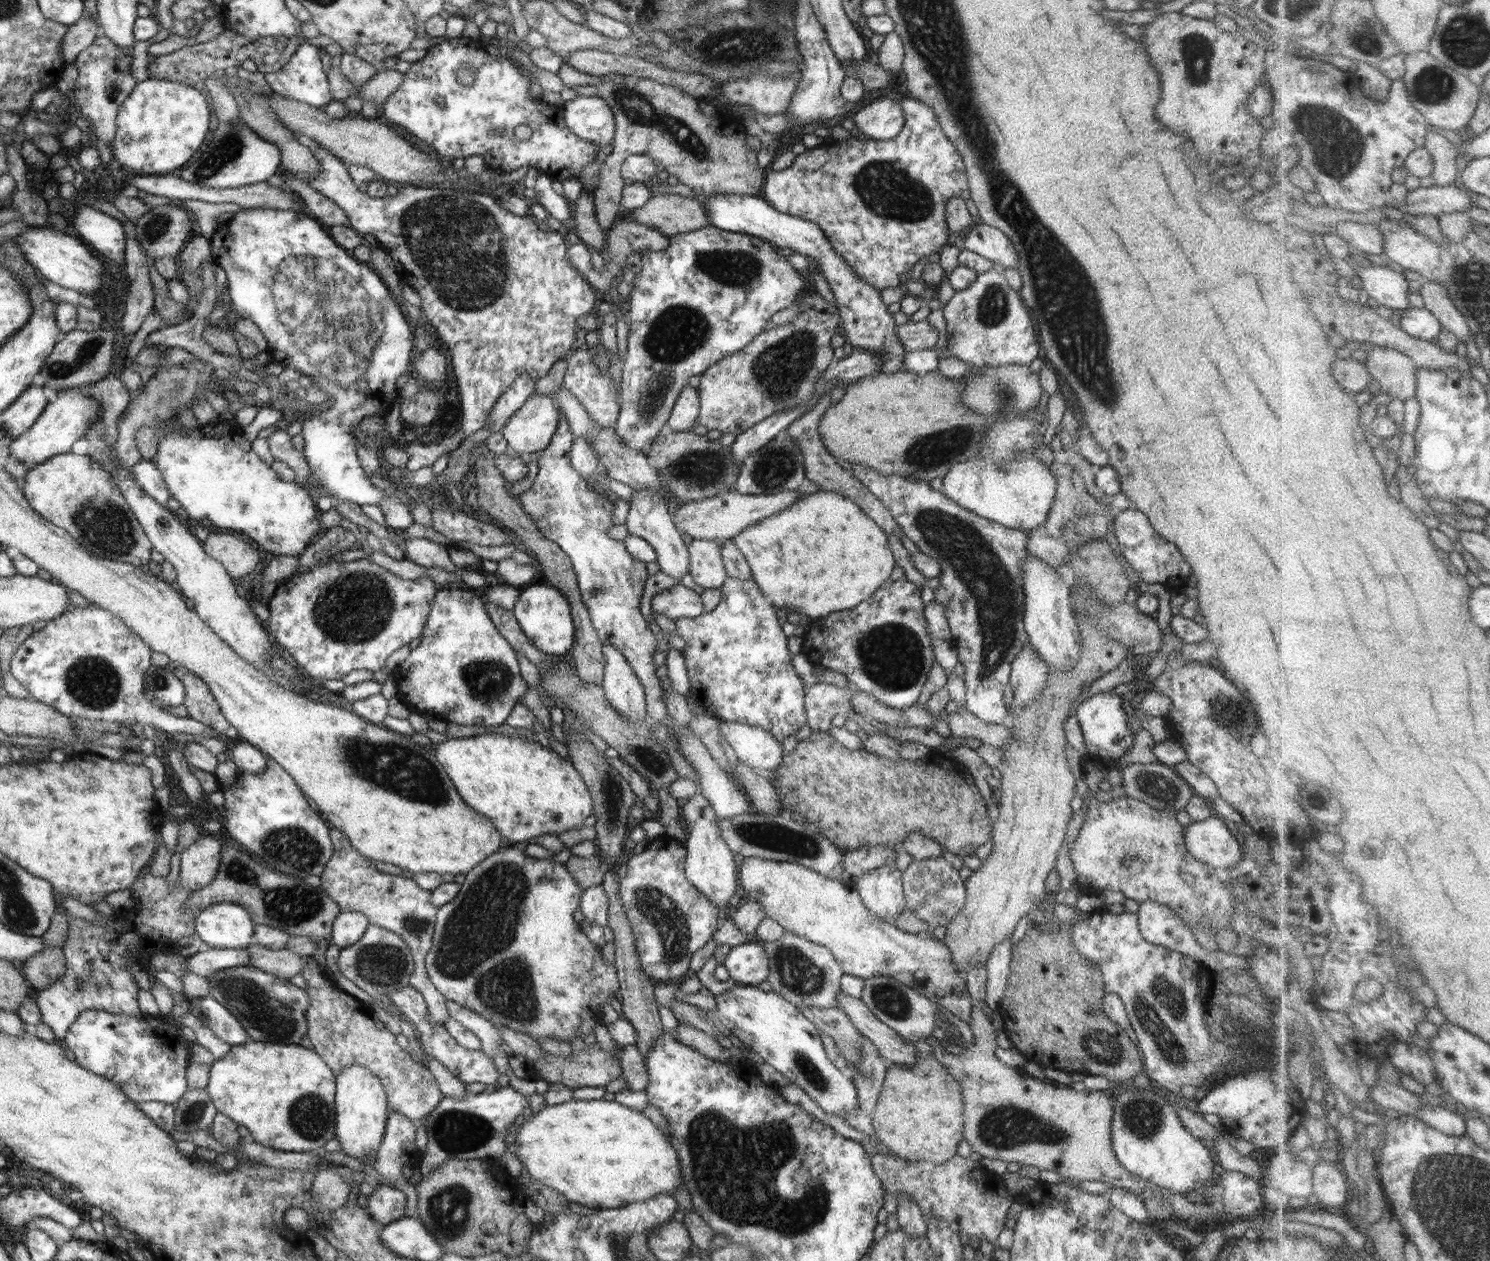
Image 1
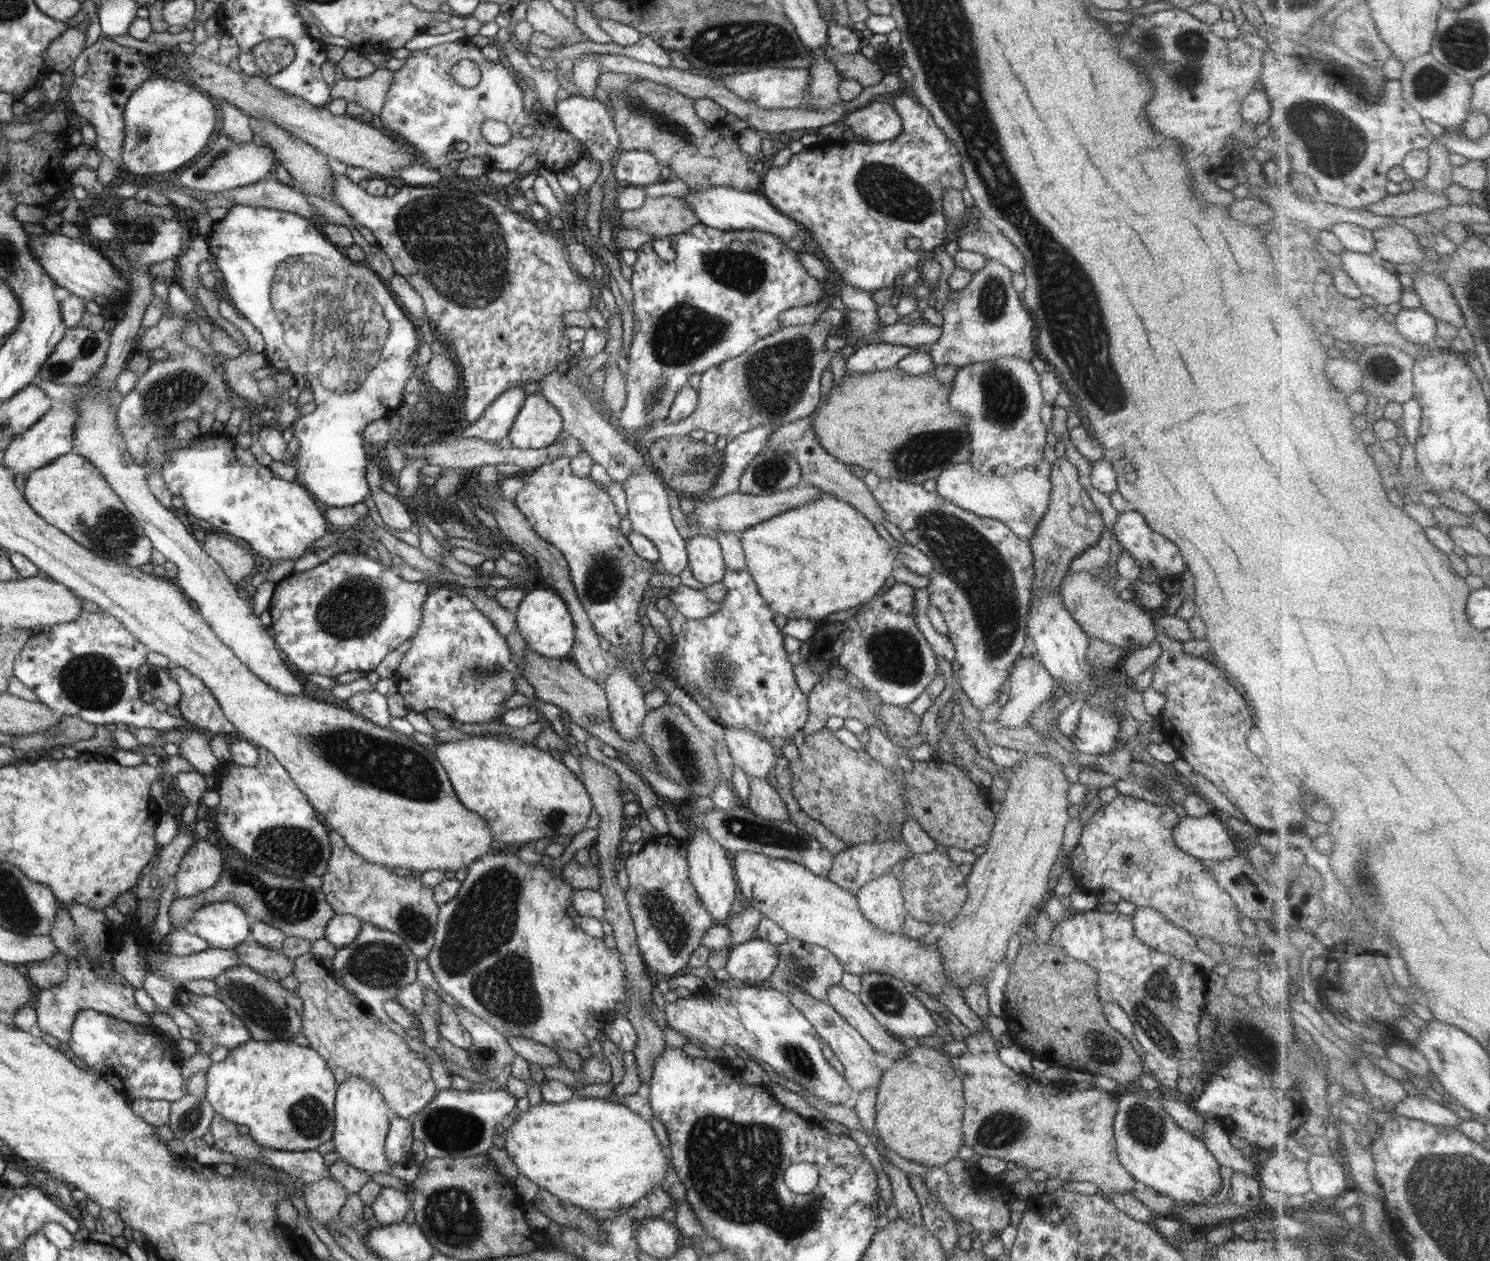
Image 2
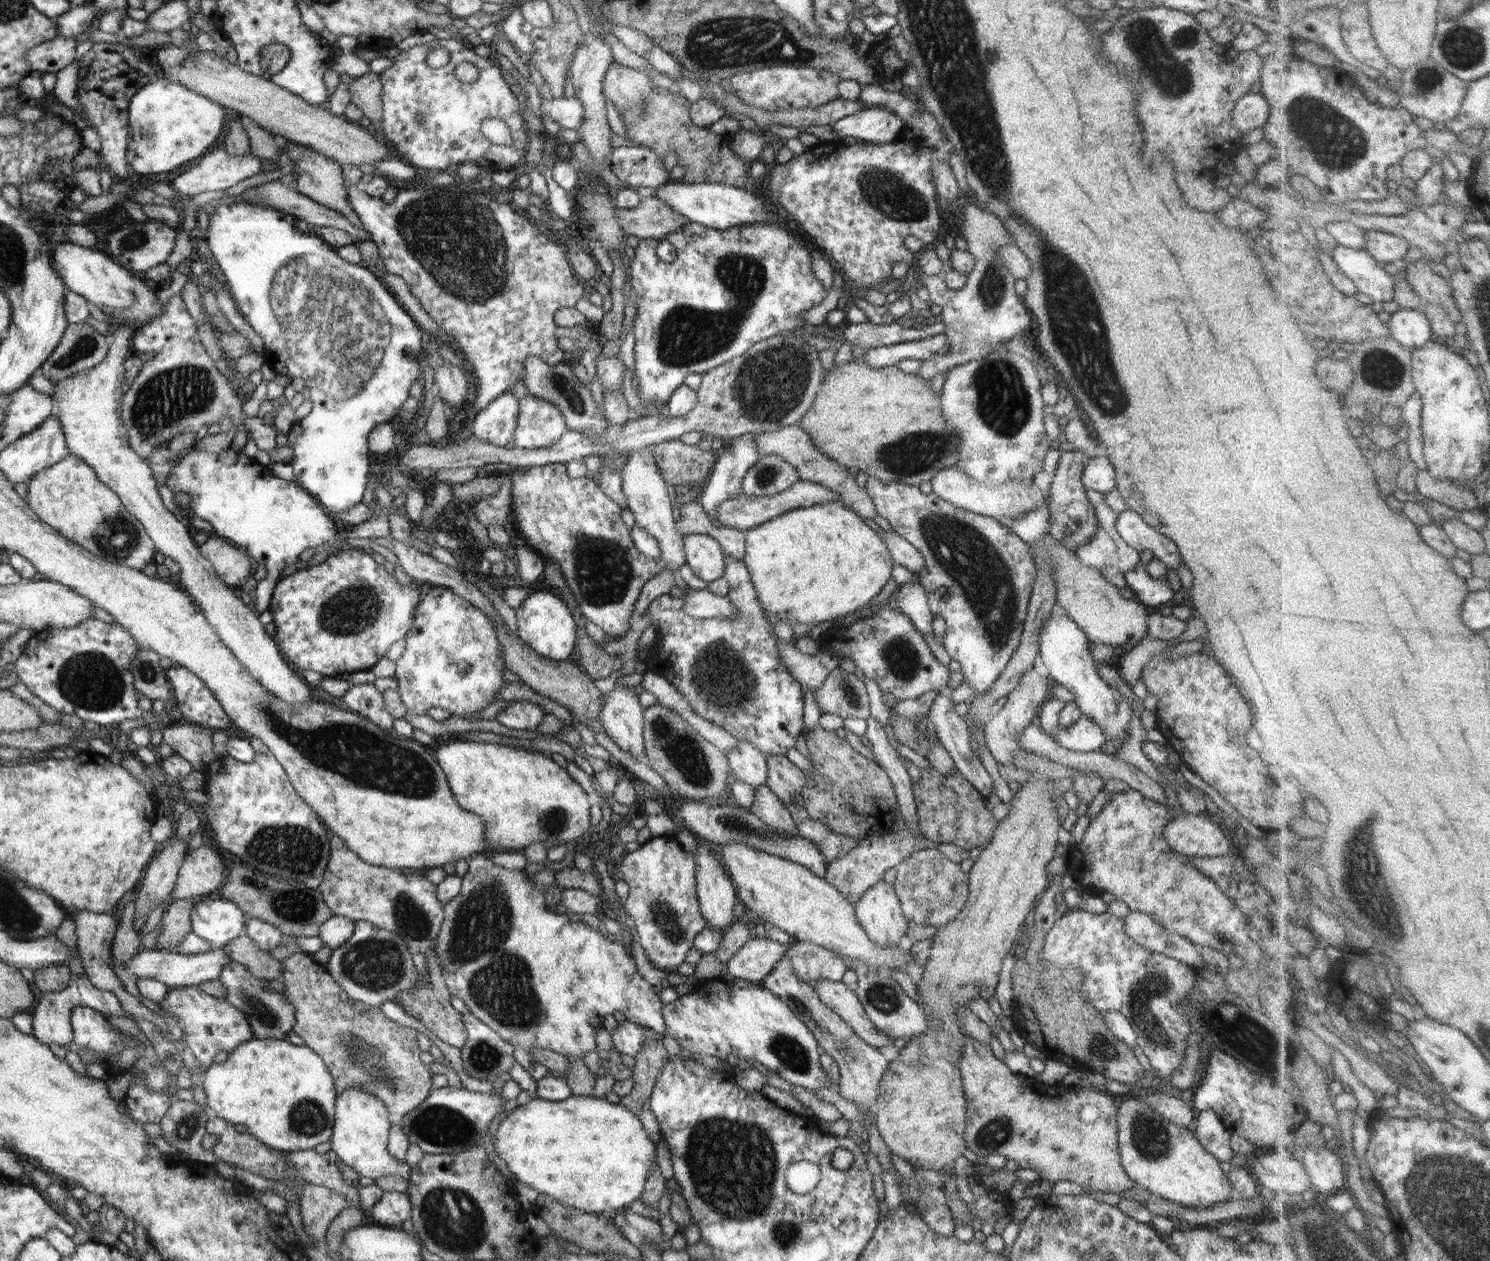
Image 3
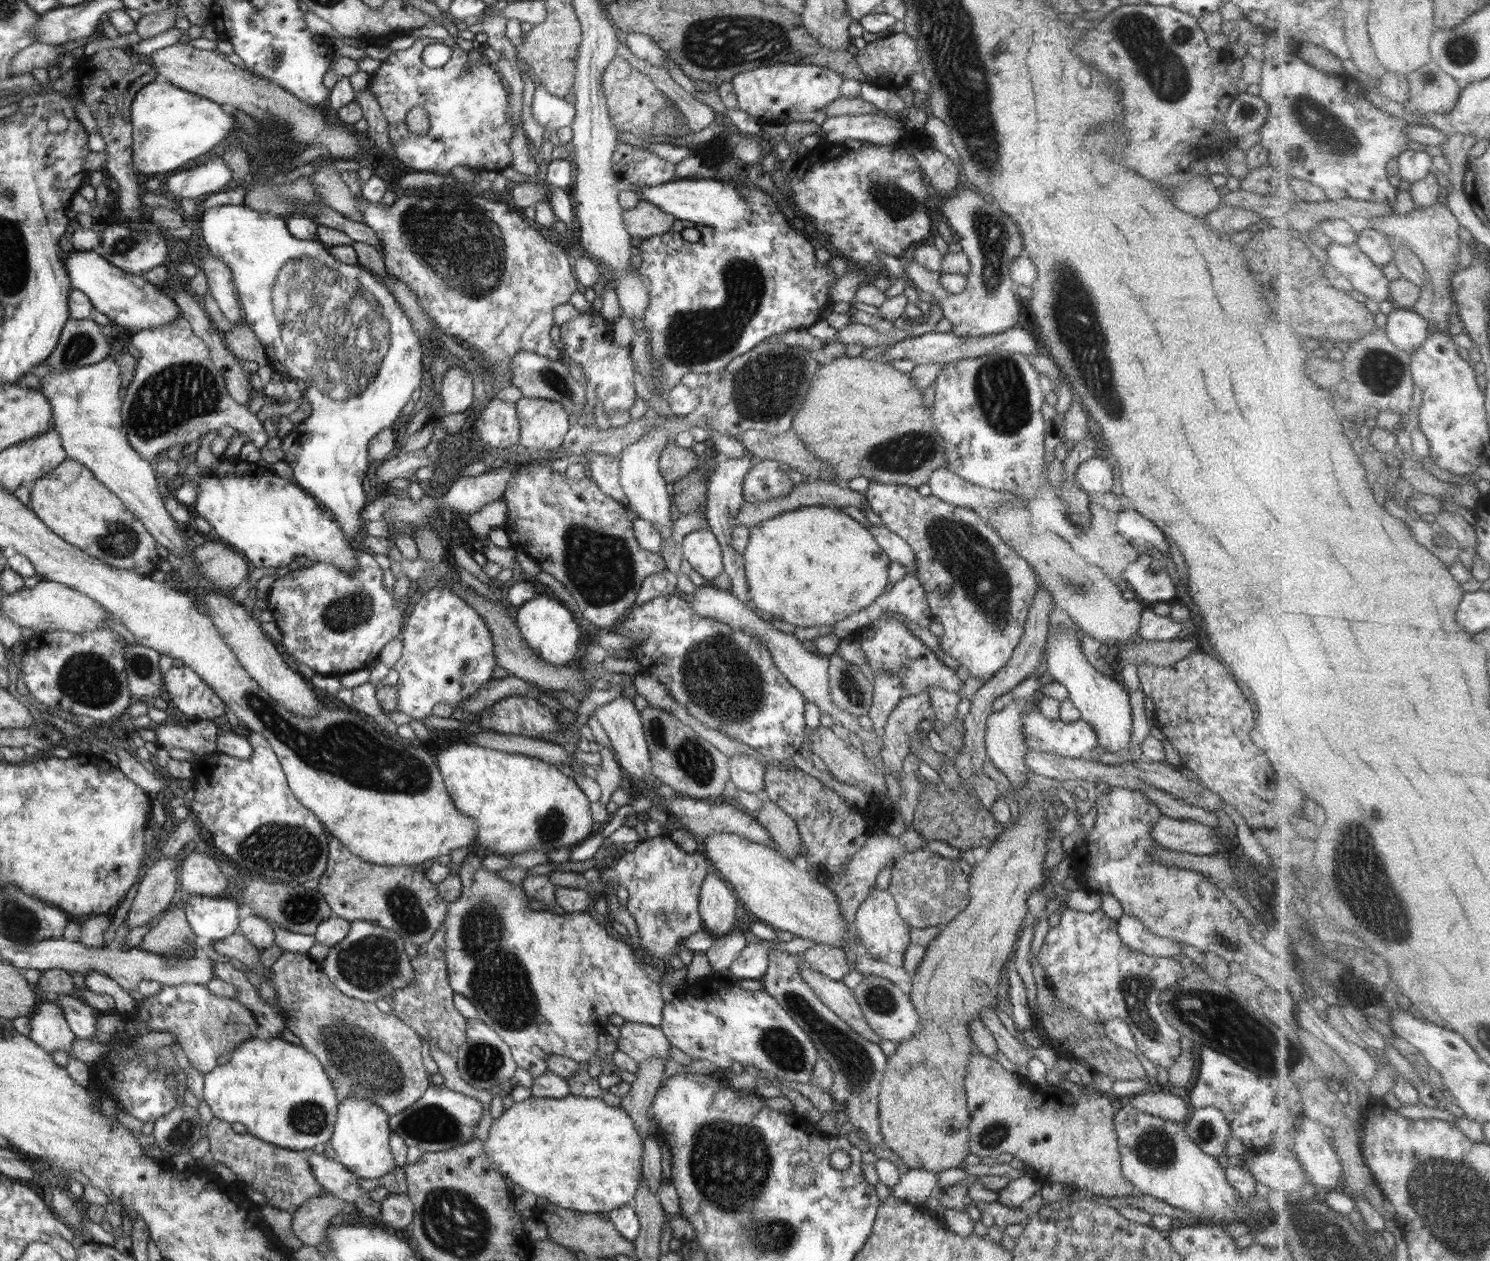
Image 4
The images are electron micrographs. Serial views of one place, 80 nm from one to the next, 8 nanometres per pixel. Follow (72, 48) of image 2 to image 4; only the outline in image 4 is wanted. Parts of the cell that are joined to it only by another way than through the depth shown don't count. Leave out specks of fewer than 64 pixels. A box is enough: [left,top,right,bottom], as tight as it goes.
[11,42,63,76]

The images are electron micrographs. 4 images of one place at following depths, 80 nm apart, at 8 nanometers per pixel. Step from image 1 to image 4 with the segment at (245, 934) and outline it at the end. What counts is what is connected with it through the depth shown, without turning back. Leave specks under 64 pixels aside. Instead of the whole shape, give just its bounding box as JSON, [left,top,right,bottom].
[177,893,241,943]

